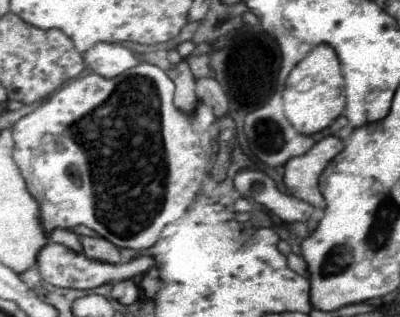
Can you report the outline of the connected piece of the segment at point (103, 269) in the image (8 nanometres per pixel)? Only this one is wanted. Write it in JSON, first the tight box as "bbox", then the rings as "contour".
{"bbox":[37,242,153,288],"contour":[[[49,242],[47,246],[43,246],[37,254],[37,268],[43,276],[45,282],[53,284],[53,286],[61,286],[61,288],[97,288],[101,284],[107,284],[107,282],[119,282],[119,280],[129,280],[137,274],[143,274],[143,272],[149,272],[153,268],[153,258],[149,256],[137,256],[125,264],[105,264],[105,262],[95,262],[95,260],[89,260],[87,256],[83,254],[77,254],[73,250],[69,250],[67,246],[61,246],[61,244],[55,244],[55,242]]]}

